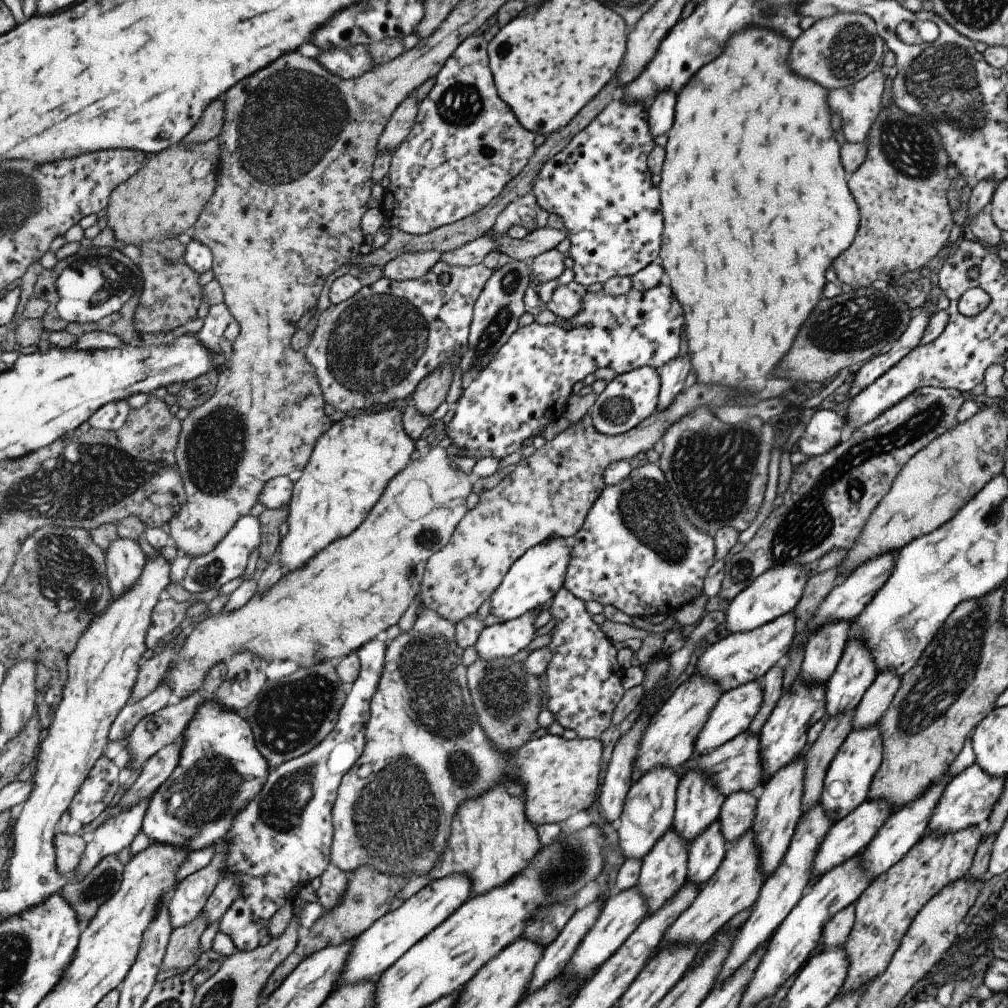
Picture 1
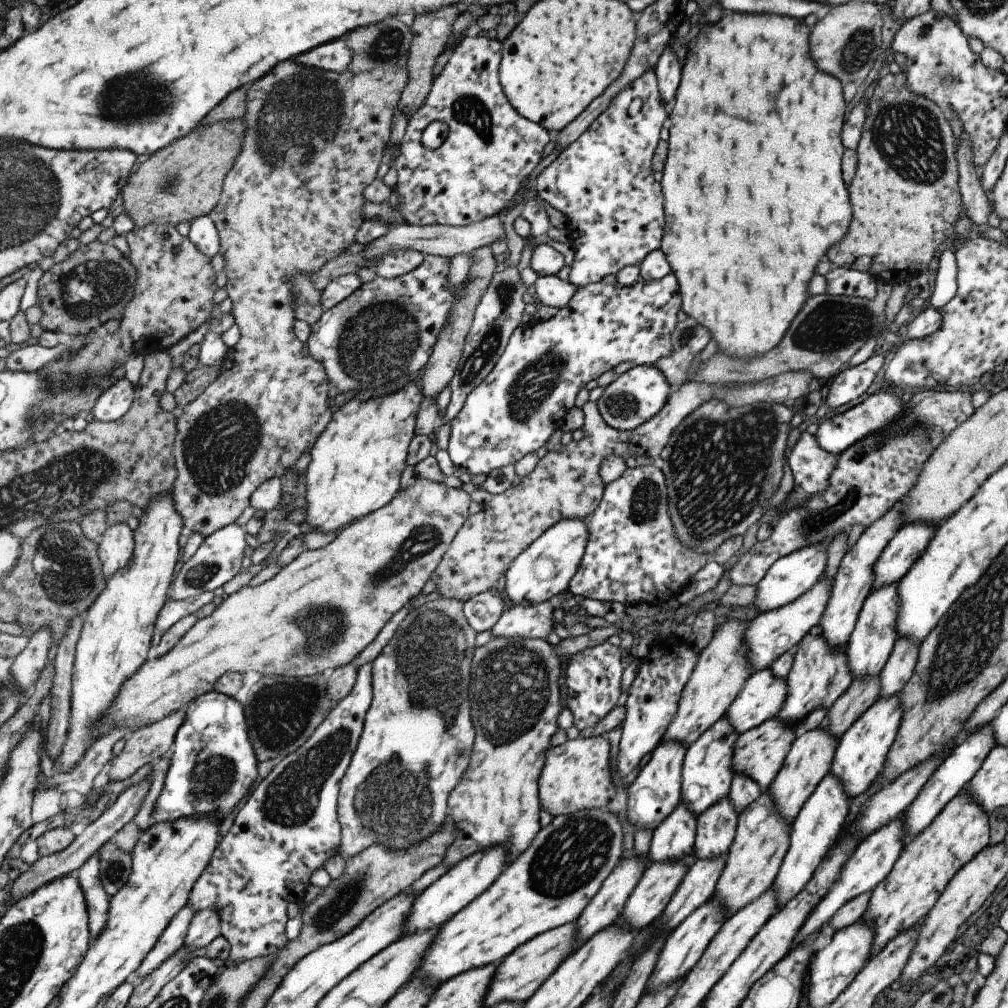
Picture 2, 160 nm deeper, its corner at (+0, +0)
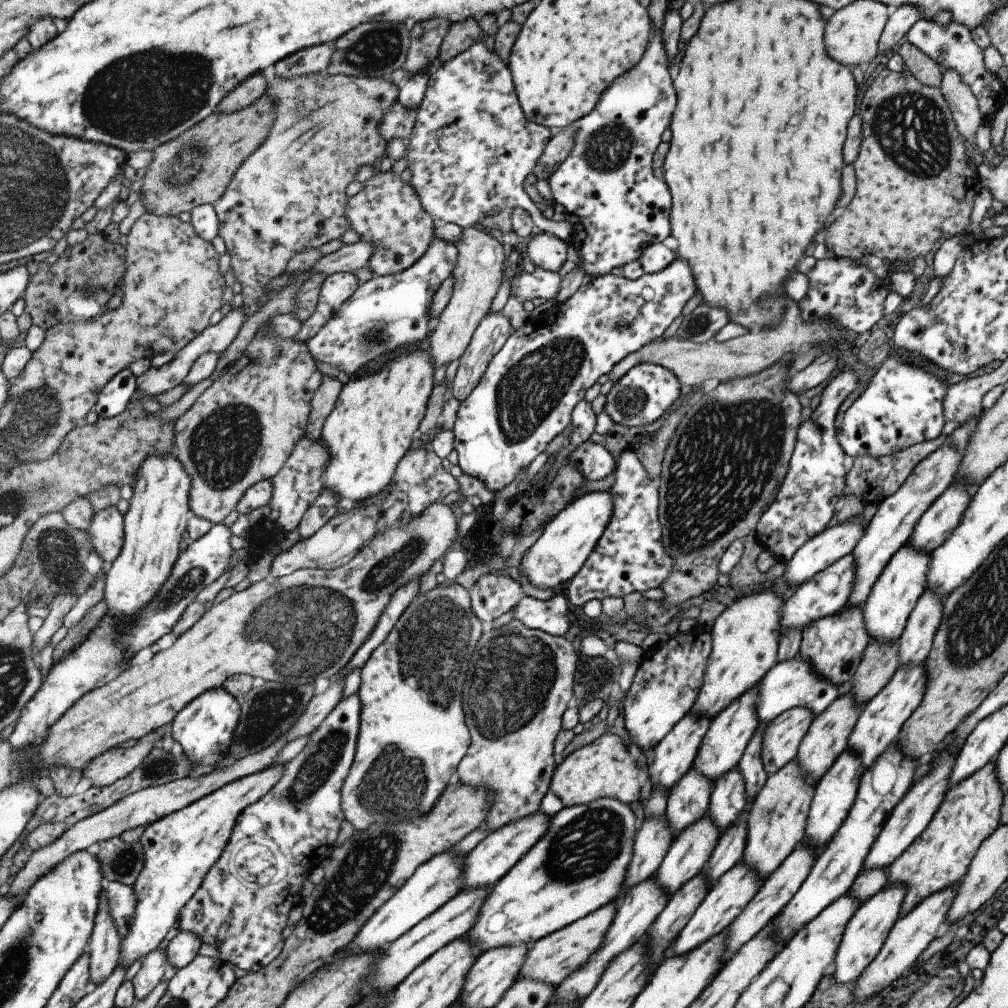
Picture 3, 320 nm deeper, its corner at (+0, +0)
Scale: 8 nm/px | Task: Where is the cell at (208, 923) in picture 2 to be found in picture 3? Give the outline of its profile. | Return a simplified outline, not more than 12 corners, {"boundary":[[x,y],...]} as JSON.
{"boundary":[[196,934],[171,935],[164,946],[178,971],[197,958],[203,942]]}

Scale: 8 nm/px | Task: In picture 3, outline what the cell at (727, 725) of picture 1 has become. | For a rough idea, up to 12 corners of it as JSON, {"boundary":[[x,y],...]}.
{"boundary":[[798,654],[757,686],[756,717],[808,708],[815,718],[838,688]]}

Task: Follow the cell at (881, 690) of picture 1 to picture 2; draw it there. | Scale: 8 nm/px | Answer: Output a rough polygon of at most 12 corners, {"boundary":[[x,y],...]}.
{"boundary":[[899,637],[882,666],[880,696],[899,693],[918,644]]}

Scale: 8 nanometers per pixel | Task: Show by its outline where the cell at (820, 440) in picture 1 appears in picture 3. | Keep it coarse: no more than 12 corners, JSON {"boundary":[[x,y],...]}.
{"boundary":[[889,355],[845,410],[851,458],[934,439],[947,385]]}

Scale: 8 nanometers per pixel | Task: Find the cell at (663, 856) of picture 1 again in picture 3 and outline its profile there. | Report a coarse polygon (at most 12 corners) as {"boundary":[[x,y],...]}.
{"boundary":[[698,770],[666,796],[672,838],[708,812],[712,782]]}

